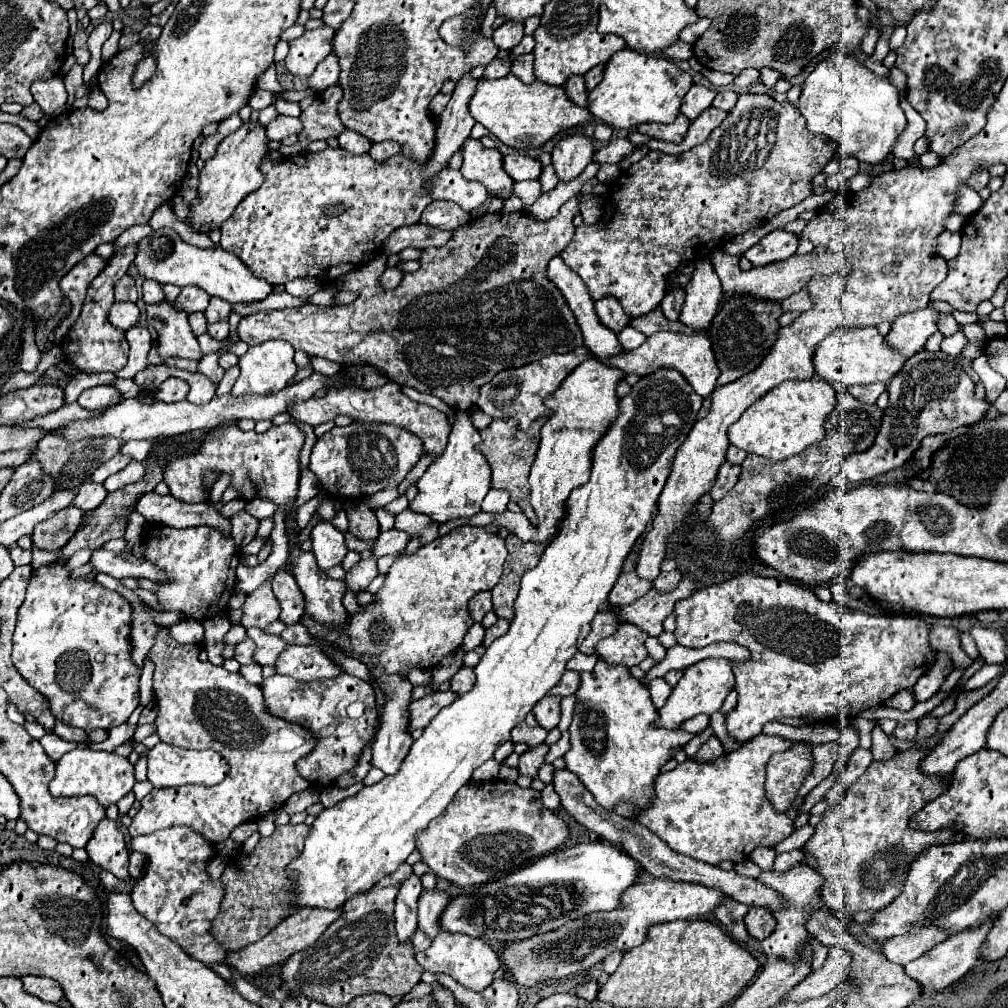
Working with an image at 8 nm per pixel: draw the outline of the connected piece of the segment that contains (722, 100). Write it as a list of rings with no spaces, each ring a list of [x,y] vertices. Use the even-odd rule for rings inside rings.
[[[717,92],[715,100],[713,100],[713,106],[729,112],[729,110],[737,104],[737,98],[739,98],[739,96],[737,96],[735,92]]]

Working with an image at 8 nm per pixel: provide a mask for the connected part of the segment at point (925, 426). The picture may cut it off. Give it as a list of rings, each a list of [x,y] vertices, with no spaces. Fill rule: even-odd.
[[[921,350],[917,356],[911,356],[903,368],[893,376],[891,384],[887,386],[889,392],[889,408],[883,412],[883,422],[881,428],[875,436],[875,442],[869,450],[859,452],[859,454],[851,454],[845,458],[843,462],[843,472],[849,478],[849,482],[863,482],[863,480],[871,480],[879,474],[891,472],[899,466],[903,466],[909,456],[919,448],[921,440],[929,434],[947,434],[959,426],[967,426],[967,424],[975,424],[979,420],[985,418],[991,402],[987,398],[979,400],[975,398],[975,383],[961,368],[957,358],[951,358],[945,352],[929,352],[929,350]]]

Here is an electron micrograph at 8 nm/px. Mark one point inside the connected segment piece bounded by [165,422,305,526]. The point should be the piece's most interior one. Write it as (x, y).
(267, 465)

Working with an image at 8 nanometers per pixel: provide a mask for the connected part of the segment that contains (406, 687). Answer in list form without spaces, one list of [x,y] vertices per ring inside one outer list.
[[[375,676],[375,680],[383,686],[385,690],[385,708],[383,708],[383,724],[379,728],[379,734],[377,734],[377,740],[373,744],[373,766],[383,770],[385,774],[395,774],[401,766],[401,762],[405,760],[411,744],[413,744],[413,738],[411,734],[407,732],[407,708],[411,704],[411,690],[413,690],[413,684],[409,680],[397,680],[397,676],[393,676],[393,680],[381,680]]]

